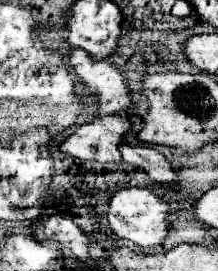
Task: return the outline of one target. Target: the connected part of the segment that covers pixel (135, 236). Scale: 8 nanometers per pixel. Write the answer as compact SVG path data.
M129 187L111 197L107 219L111 229L117 233L117 237L127 239L141 247L155 247L163 243L163 239L171 229L171 221L167 213L169 213L169 205L161 197L153 195L153 191L149 191L147 187Z

